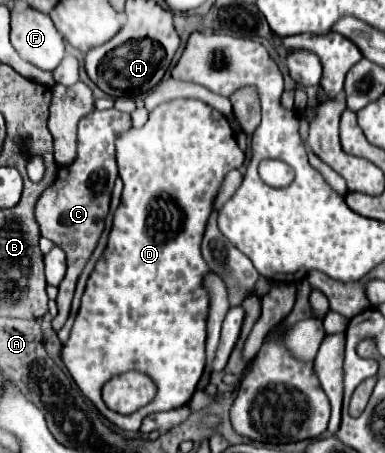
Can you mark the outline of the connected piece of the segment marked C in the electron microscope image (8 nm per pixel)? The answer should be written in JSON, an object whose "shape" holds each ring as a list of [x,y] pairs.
{"shape":[[[118,109],[108,111],[92,111],[86,115],[78,125],[78,157],[70,167],[60,167],[58,179],[50,189],[42,193],[36,205],[36,221],[40,225],[42,237],[54,241],[68,259],[66,277],[60,283],[58,293],[58,315],[52,321],[54,331],[60,331],[68,319],[72,295],[76,289],[76,281],[88,263],[96,243],[104,231],[104,217],[108,215],[110,195],[114,189],[114,181],[118,177],[116,157],[114,157],[114,143],[120,133],[132,127],[130,115]]]}

